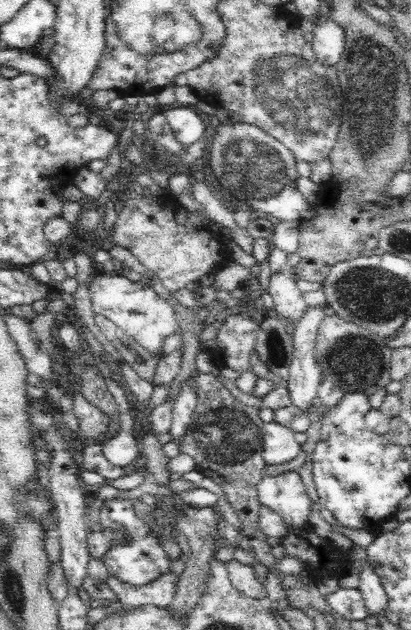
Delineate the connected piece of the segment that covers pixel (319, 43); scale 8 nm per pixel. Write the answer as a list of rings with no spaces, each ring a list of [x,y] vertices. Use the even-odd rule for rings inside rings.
[[[326,17],[315,22],[313,35],[312,48],[318,63],[325,65],[339,63],[346,44],[346,31],[330,17]]]

